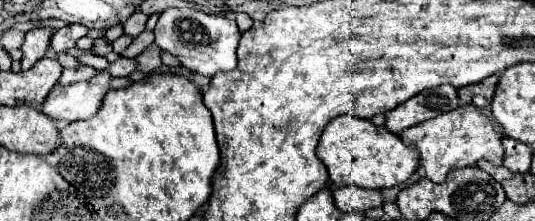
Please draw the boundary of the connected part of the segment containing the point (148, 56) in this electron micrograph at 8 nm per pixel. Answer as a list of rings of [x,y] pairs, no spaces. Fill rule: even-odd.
[[[150,44],[142,54],[136,56],[136,62],[138,62],[138,68],[136,70],[144,72],[144,74],[154,72],[162,64],[162,60],[160,60],[160,48],[156,44]]]

